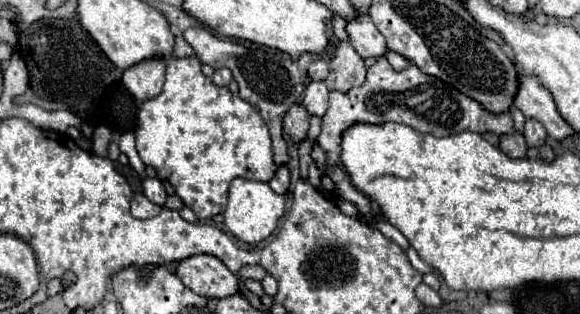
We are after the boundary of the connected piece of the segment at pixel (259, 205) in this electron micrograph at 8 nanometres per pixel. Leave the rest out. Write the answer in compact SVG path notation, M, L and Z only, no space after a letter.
M238 177L236 181L230 183L228 205L224 211L224 225L236 239L240 239L248 245L254 245L254 243L264 241L276 229L284 211L286 211L284 209L284 197L274 193L268 183L248 181L244 177Z

